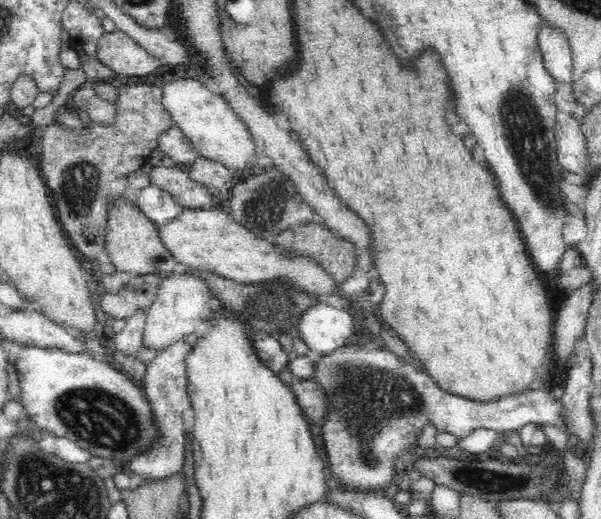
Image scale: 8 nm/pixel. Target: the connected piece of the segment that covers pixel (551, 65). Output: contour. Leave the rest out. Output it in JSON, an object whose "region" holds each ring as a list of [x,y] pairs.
{"region":[[[542,21],[538,44],[548,75],[558,83],[570,84],[573,72],[572,48],[563,29],[550,27]]]}

